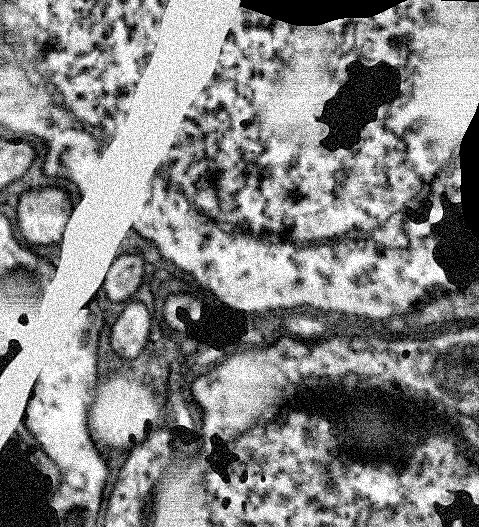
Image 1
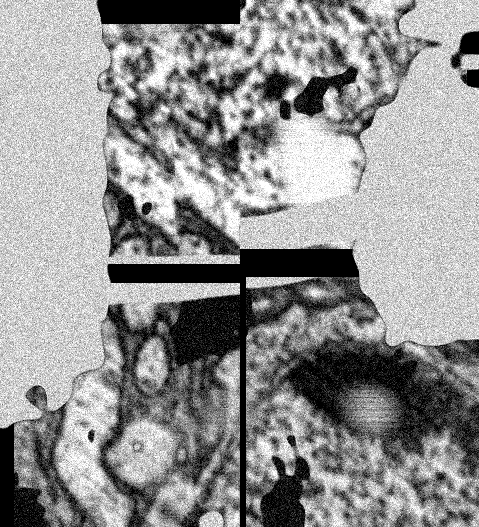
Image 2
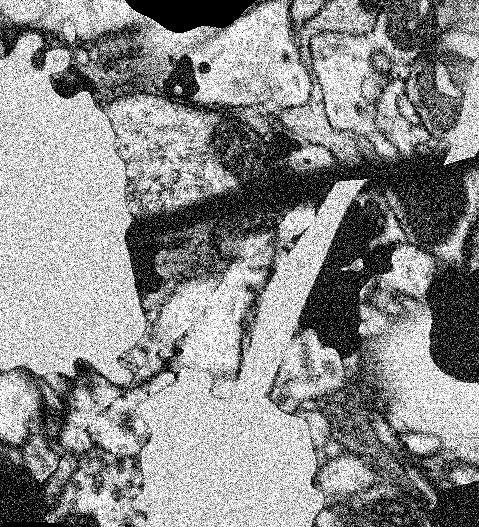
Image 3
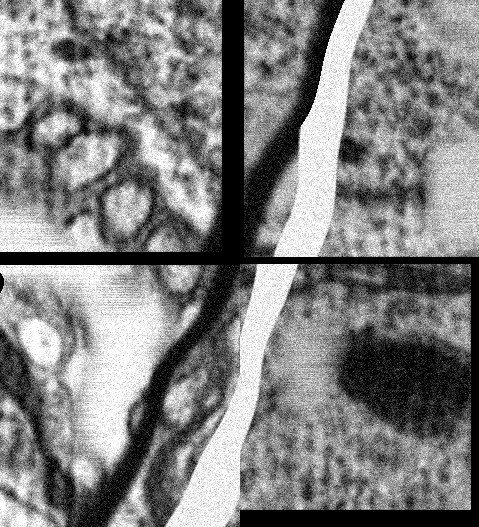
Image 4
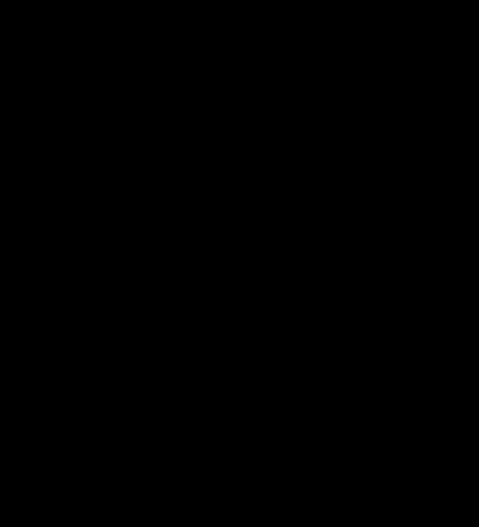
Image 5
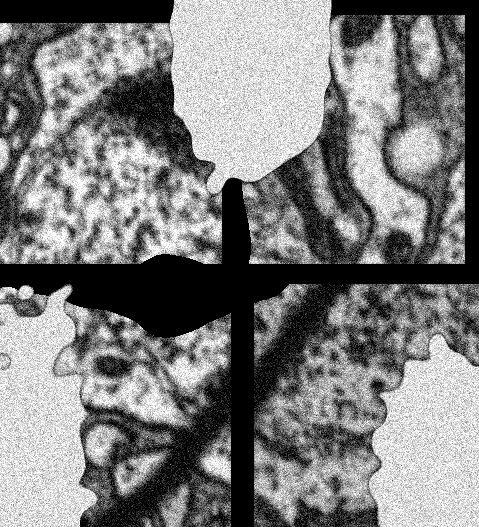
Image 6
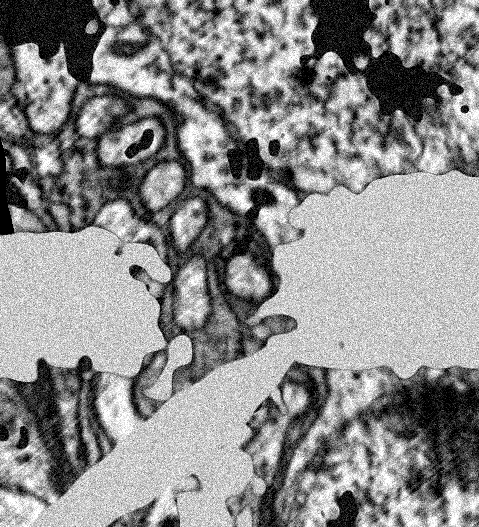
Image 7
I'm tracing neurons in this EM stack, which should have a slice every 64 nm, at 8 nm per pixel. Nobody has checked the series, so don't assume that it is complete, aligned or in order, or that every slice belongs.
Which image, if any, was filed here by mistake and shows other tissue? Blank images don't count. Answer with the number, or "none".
3

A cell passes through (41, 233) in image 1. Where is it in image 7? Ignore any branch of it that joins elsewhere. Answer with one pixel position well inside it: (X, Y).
(165, 182)

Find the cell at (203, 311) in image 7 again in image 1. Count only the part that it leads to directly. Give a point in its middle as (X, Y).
(131, 331)

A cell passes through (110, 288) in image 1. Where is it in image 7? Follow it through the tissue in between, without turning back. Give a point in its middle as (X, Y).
(190, 218)

